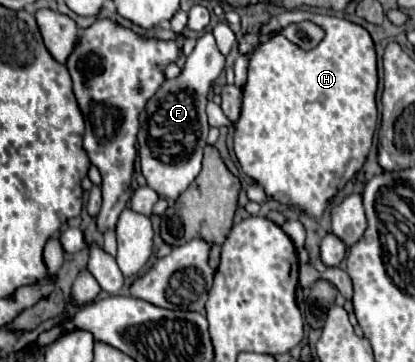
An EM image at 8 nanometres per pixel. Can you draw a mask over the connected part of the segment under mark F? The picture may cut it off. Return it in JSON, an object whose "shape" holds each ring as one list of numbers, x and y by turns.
{"shape":[[211,31,197,39,193,53,185,59,181,75,165,79,161,89,147,101,145,113,139,115,137,151,141,159,141,173,147,185,165,199,177,199,201,171,201,157,207,145,207,101,213,83,225,67,225,57,215,45]]}

